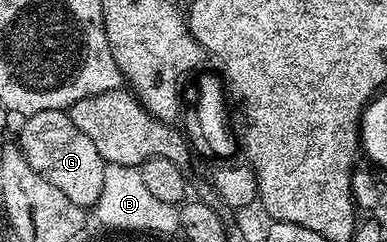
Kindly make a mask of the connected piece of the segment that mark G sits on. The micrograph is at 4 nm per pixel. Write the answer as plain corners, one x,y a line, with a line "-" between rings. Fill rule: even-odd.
45,111
29,116
25,120
22,132
16,136
16,142
21,147
28,165
36,169
68,201
80,208
90,209
98,202
100,189
104,189
104,169
106,162
100,157
96,145
92,145
89,137
84,137
76,125
72,125
66,111

